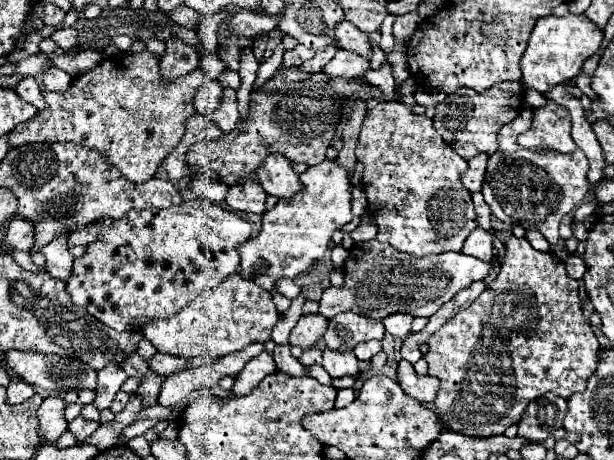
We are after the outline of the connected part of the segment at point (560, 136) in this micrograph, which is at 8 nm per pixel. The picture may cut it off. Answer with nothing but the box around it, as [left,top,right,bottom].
[517,101,575,153]

